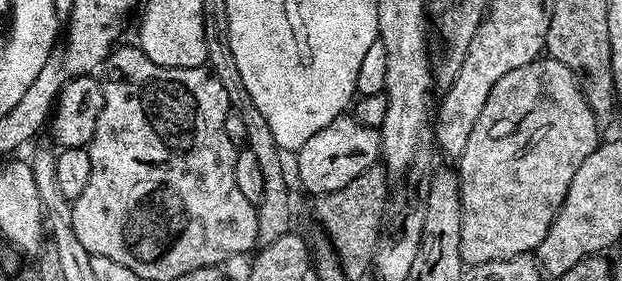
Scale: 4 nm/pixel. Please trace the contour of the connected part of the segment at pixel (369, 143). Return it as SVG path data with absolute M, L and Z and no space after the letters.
M343 115L328 123L328 127L316 131L316 135L296 151L298 177L303 187L313 195L340 191L340 187L348 187L356 175L368 171L368 167L379 160L381 151L379 130L360 123L353 115Z

